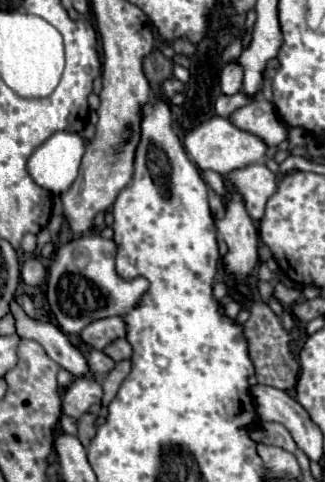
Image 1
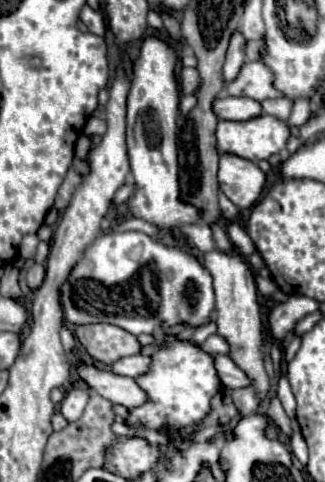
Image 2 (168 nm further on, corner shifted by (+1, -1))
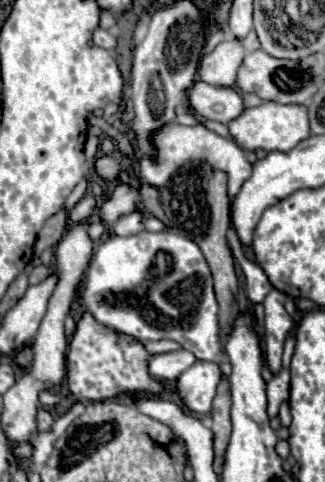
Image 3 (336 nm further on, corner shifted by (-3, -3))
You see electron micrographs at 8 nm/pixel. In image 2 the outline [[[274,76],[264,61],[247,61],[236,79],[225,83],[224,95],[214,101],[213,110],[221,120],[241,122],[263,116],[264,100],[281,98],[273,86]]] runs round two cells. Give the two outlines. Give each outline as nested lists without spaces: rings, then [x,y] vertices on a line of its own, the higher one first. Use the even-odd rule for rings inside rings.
[[[247,61],[236,79],[225,83],[224,95],[252,98],[260,103],[264,100],[283,97],[283,94],[274,88],[273,80],[274,76],[264,61]]]
[[[222,95],[214,101],[214,114],[221,120],[241,122],[263,116],[262,103],[252,98]]]

